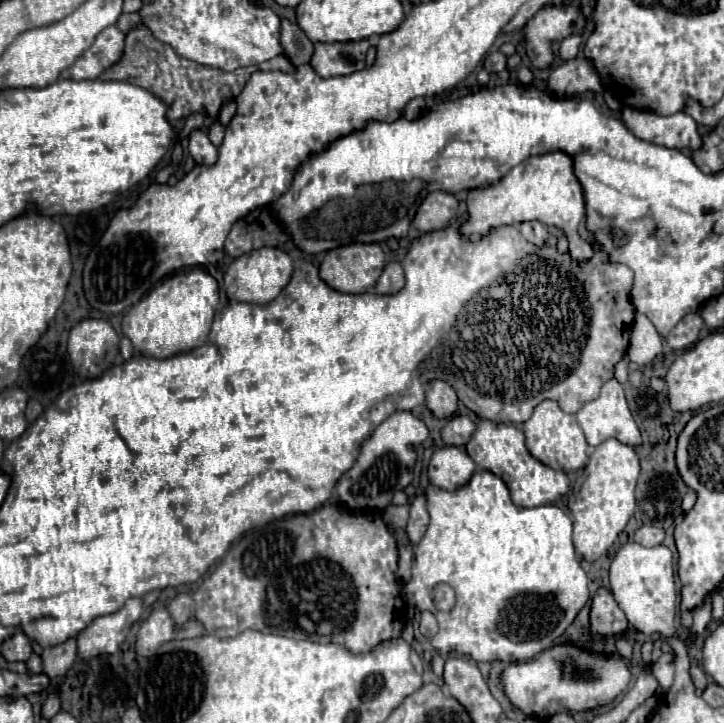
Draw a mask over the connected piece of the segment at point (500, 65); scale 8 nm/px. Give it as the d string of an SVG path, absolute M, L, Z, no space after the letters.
M492 52L484 60L484 68L486 68L486 72L502 72L506 68L506 61L507 58L502 52Z

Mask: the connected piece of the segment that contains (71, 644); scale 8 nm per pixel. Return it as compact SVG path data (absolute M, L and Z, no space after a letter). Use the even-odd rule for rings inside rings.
M70 638L56 646L46 646L42 652L44 674L50 678L60 678L74 664L76 658L76 638Z

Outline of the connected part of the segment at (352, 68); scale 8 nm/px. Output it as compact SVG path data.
M368 40L358 42L316 42L314 54L310 58L310 66L318 76L330 78L330 76L342 76L352 74L360 68L364 68L364 56L370 48Z

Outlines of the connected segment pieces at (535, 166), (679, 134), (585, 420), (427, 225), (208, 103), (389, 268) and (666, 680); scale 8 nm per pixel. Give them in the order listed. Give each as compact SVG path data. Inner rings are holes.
M548 152L544 156L530 156L528 160L520 162L516 168L512 168L500 182L490 184L486 188L474 188L468 192L470 198L466 198L468 220L462 224L462 234L470 240L480 240L484 238L490 228L498 228L504 224L520 224L526 220L538 220L546 226L556 226L566 232L570 250L574 250L572 256L576 256L580 262L588 260L592 256L592 246L584 242L578 236L578 224L584 218L584 190L580 188L580 182L576 180L576 174L572 172L572 156L566 152Z
M632 108L622 110L624 124L642 140L666 146L696 150L702 144L702 136L694 118L684 112L672 116L660 116L656 112L638 112Z
M614 378L608 380L602 386L602 392L600 392L600 396L594 402L584 404L576 412L576 420L578 420L580 428L584 430L586 442L590 446L598 446L598 444L602 444L608 438L616 438L616 440L620 440L622 444L628 444L628 446L640 446L642 444L640 430L638 430L636 422L634 422L634 418L632 418L632 414L628 410L628 404L626 404L626 398L624 398L624 390Z
M430 192L416 210L412 226L418 232L446 228L458 212L458 200L448 192Z
M136 26L126 34L126 46L122 58L112 64L108 70L100 74L102 80L128 80L130 84L136 84L148 92L152 92L158 100L168 104L168 120L178 120L186 118L188 114L200 112L210 116L212 120L218 118L220 108L228 102L234 100L252 72L256 70L282 70L282 72L294 72L294 66L286 56L276 56L270 62L264 62L260 66L246 66L246 68L236 68L234 72L224 72L218 68L202 66L198 62L186 60L174 52L170 44L164 44L152 36L152 32L146 26Z
M388 262L384 266L382 276L378 278L374 290L378 294L394 294L404 286L404 270L400 266L400 262Z
M662 654L660 660L654 664L652 674L658 678L660 690L666 692L674 682L674 656L672 654Z

